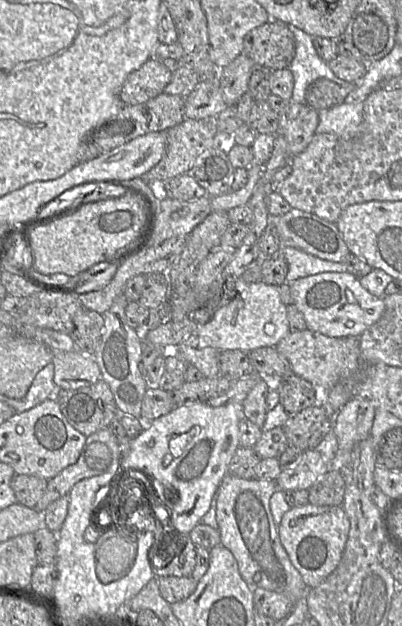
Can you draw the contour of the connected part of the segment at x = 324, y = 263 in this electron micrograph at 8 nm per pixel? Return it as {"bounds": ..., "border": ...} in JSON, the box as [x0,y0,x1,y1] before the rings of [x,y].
{"bounds":[276,246,348,285],"border":[[[283,246],[276,254],[281,254],[288,264],[286,283],[289,285],[298,278],[322,272],[348,272],[346,263],[323,260],[294,247]]]}

